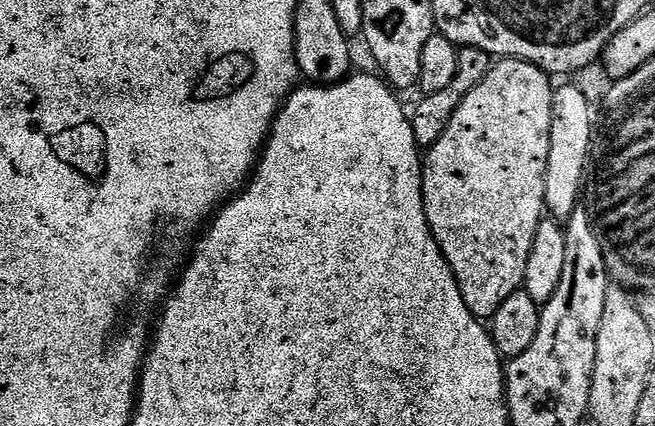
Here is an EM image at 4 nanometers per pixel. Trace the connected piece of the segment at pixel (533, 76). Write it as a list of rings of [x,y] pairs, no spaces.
[[[504,58],[493,63],[486,78],[482,78],[482,82],[478,82],[478,86],[474,86],[474,90],[470,90],[470,94],[466,94],[466,98],[458,106],[458,110],[454,110],[454,118],[450,118],[442,138],[438,138],[438,142],[434,142],[431,148],[427,149],[422,160],[424,169],[422,194],[424,195],[424,209],[428,225],[462,290],[462,298],[466,302],[470,314],[474,314],[481,322],[491,321],[492,316],[498,314],[498,306],[502,306],[502,302],[506,302],[506,298],[510,298],[510,294],[521,291],[526,274],[526,262],[530,258],[530,250],[534,246],[534,234],[538,230],[540,221],[546,216],[544,179],[550,158],[550,126],[552,125],[552,93],[554,91],[554,84],[551,82],[553,83],[549,73],[543,72],[541,68],[525,60]]]

